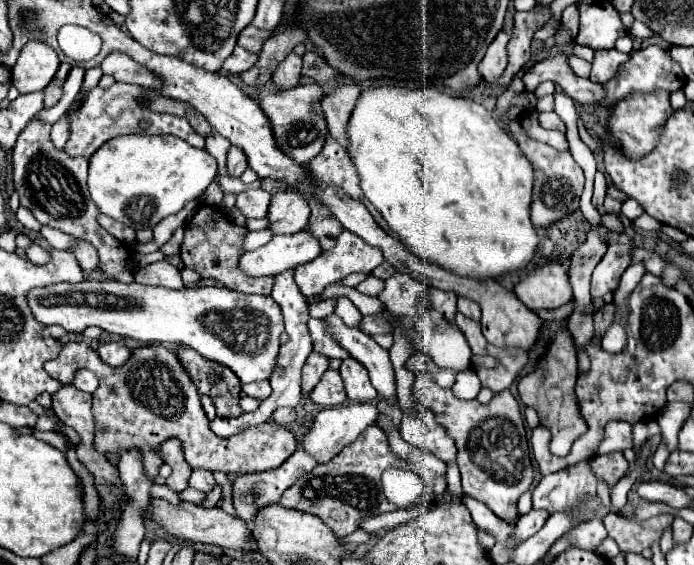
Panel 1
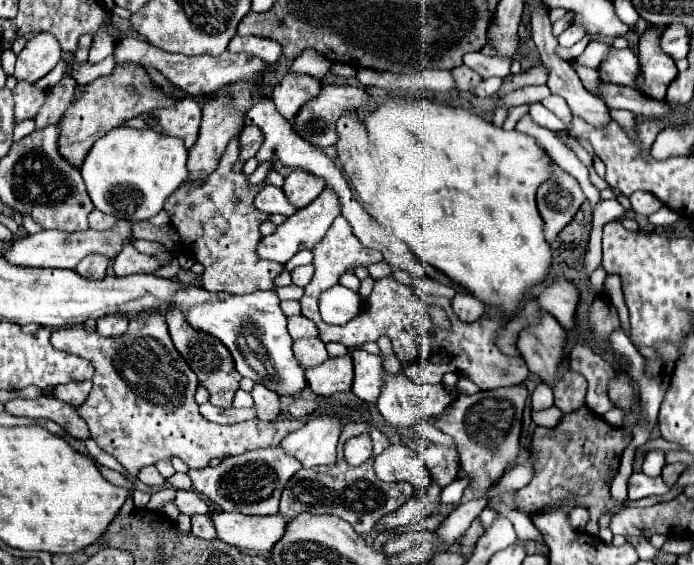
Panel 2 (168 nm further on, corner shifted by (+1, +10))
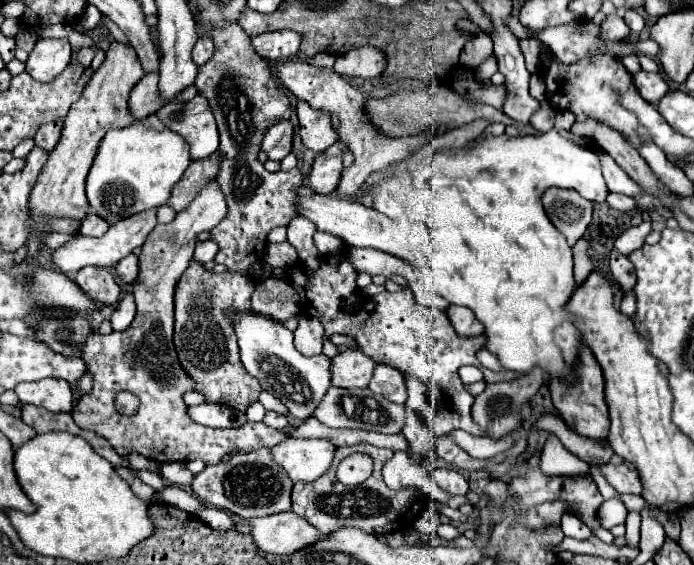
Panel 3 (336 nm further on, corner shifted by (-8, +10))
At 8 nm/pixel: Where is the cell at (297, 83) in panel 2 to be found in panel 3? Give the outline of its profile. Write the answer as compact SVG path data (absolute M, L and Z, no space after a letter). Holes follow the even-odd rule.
M298 99L296 115L298 115L298 121L300 121L302 143L308 149L322 153L338 141L338 135L332 131L332 125L330 125L330 117L328 117L330 113L328 111L314 109L306 101Z

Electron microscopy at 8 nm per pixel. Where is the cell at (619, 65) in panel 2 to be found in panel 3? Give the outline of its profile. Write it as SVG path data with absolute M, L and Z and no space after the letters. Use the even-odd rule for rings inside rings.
M640 69L638 73L632 73L632 83L638 89L640 97L650 101L652 105L656 105L656 101L660 101L660 97L670 91L662 73L646 73Z

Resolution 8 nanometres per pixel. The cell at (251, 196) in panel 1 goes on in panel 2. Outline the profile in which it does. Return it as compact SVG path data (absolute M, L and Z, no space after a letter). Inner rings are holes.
M275 185L263 187L263 191L255 197L255 207L257 207L259 211L263 211L263 213L269 213L269 215L281 213L281 215L285 215L285 217L291 217L291 215L295 215L295 213L299 211L299 209L295 209L293 205L289 205L283 189L279 189L279 187L275 187Z

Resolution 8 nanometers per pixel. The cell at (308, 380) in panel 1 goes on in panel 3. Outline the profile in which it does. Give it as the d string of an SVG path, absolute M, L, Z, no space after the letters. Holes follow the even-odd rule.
M302 315L298 329L294 331L294 345L302 355L320 355L322 353L324 329L314 317Z

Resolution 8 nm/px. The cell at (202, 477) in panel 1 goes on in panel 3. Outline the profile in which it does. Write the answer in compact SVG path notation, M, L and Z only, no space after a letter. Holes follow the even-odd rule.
M260 447L250 453L236 453L226 463L208 465L202 473L198 473L192 481L192 491L208 505L218 509L228 509L242 519L274 515L290 509L290 491L292 479L280 465L274 461L272 451L268 447Z

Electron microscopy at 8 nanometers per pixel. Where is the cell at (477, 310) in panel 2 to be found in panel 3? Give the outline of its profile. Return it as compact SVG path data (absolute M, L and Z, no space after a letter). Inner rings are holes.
M450 305L446 309L454 329L462 335L462 337L468 337L468 335L480 335L484 333L484 325L474 317L474 313L468 309L468 307L462 307L462 305Z

